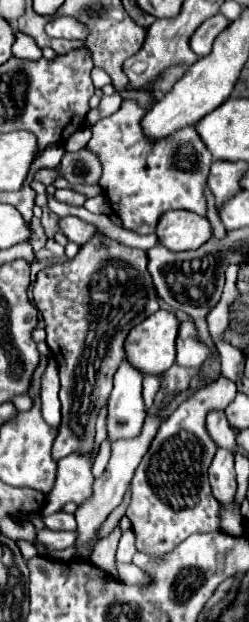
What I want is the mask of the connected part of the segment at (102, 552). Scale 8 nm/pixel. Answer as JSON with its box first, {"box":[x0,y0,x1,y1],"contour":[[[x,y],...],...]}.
{"box":[91,528,121,578],"contour":[[[115,528],[105,540],[101,540],[93,554],[91,554],[91,560],[95,560],[95,564],[101,564],[101,568],[105,568],[107,574],[111,574],[113,578],[117,578],[117,570],[115,570],[115,562],[113,562],[113,552],[117,550],[117,542],[119,542],[119,536],[121,536],[121,530]]]}

